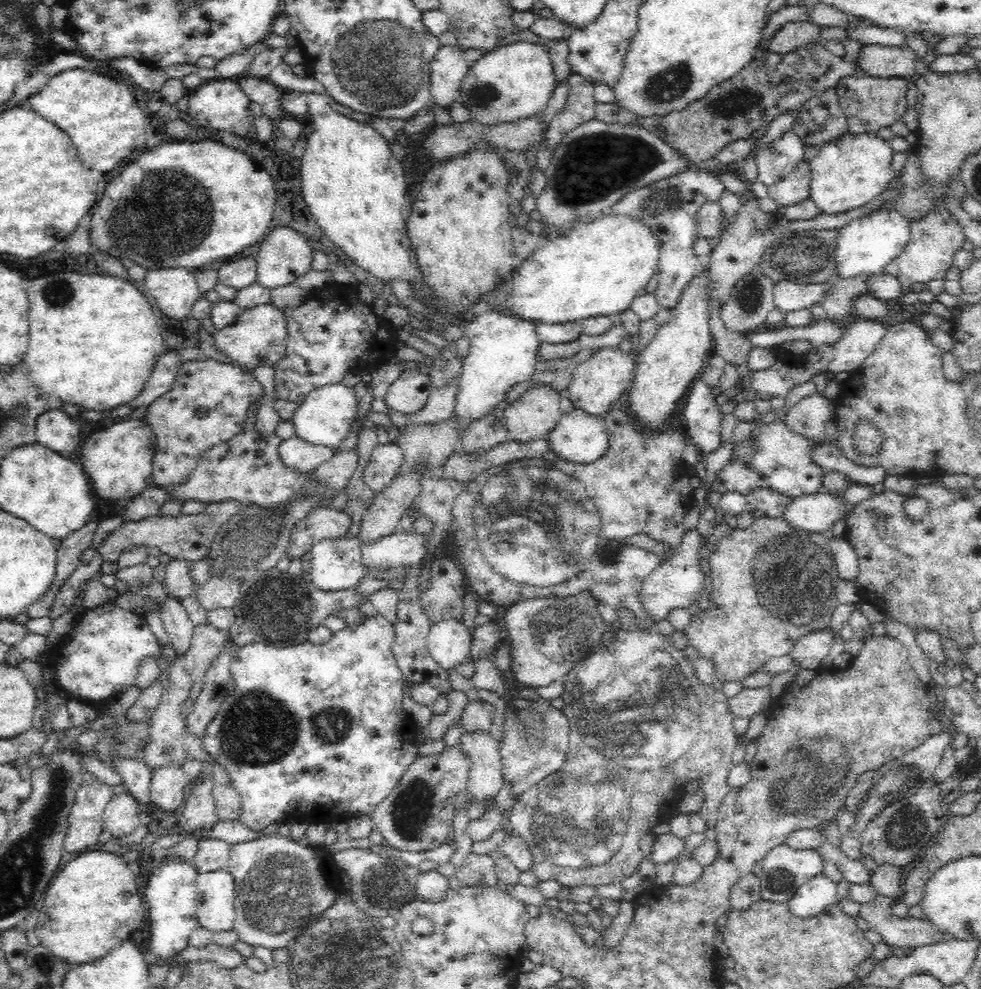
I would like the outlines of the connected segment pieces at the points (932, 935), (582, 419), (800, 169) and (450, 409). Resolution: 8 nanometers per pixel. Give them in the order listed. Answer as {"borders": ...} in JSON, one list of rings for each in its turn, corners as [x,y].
{"borders":[[[[878,896],[875,900],[860,905],[860,912],[856,917],[866,920],[870,929],[888,946],[919,947],[944,941],[946,935],[936,933],[932,922],[910,916],[904,918],[894,916],[890,908],[895,902],[894,899]]],[[[575,408],[563,414],[556,428],[545,439],[554,453],[578,464],[601,458],[609,448],[609,433],[603,416],[587,414]]],[[[802,159],[793,174],[768,187],[769,197],[780,207],[792,206],[809,198],[810,165]]],[[[458,381],[444,389],[433,389],[428,400],[424,402],[422,410],[418,410],[414,414],[406,414],[407,424],[424,426],[450,420],[454,412],[456,386],[458,386]]]]}

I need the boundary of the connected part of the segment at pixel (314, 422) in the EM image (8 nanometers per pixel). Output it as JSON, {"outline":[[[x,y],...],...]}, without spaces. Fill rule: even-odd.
{"outline":[[[342,382],[312,390],[299,404],[292,419],[296,430],[295,436],[314,445],[338,447],[349,434],[350,424],[354,422],[358,412],[358,405],[356,390]]]}

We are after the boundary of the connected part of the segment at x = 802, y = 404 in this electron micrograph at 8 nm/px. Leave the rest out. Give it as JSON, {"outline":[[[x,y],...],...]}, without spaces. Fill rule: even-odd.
{"outline":[[[814,392],[787,410],[786,422],[797,434],[822,442],[826,434],[824,425],[833,421],[834,416],[835,403]]]}

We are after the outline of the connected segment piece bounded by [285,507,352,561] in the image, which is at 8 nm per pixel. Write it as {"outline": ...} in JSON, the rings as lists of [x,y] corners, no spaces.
{"outline":[[[326,507],[313,509],[295,525],[291,532],[290,546],[285,552],[285,561],[302,558],[313,544],[325,538],[338,538],[345,535],[351,522],[350,516],[344,511]]]}

